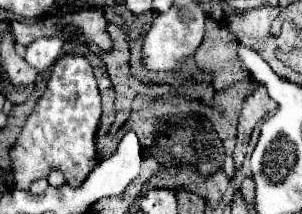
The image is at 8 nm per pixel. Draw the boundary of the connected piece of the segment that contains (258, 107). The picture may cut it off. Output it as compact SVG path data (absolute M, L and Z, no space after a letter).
M259 85L259 89L247 97L247 101L243 103L243 111L239 117L239 135L237 135L237 145L233 151L233 159L235 159L235 173L241 169L243 159L245 159L245 151L247 151L247 143L249 143L249 135L253 131L253 127L273 109L277 107L275 101L271 101L271 97L267 95L267 89L263 85Z

